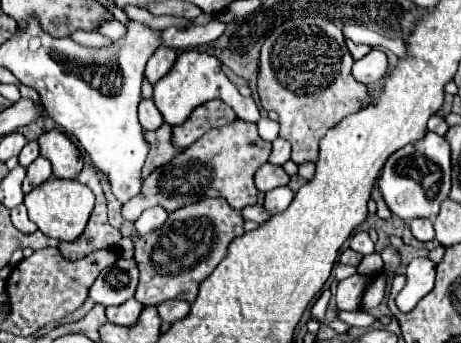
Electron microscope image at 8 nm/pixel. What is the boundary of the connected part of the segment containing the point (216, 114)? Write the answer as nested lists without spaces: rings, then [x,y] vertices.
[[[210,100],[202,106],[198,106],[182,126],[172,128],[172,144],[176,148],[184,150],[190,144],[194,144],[202,134],[206,134],[208,130],[230,124],[234,120],[236,120],[236,114],[228,104],[224,104],[220,100]]]

